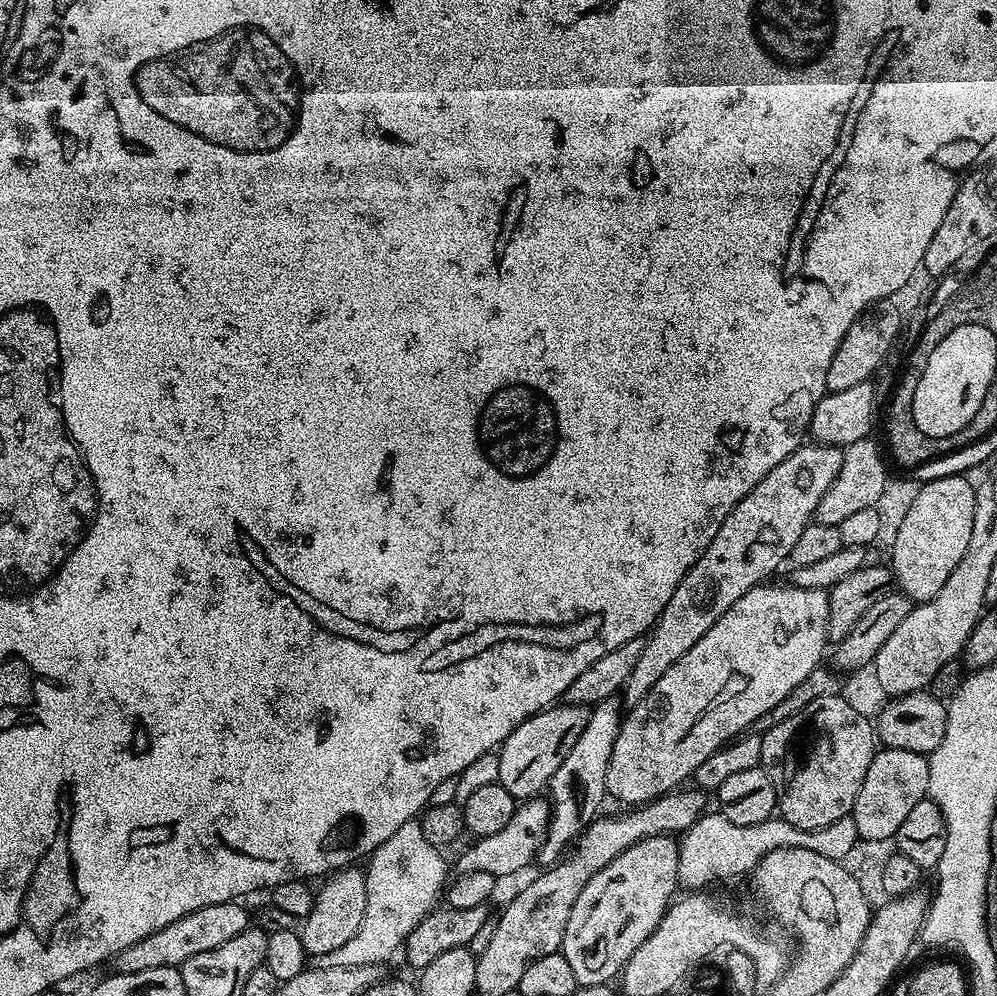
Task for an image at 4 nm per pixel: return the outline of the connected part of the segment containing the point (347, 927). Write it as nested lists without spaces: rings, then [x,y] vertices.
[[[360,866],[341,868],[333,871],[323,881],[325,884],[318,888],[310,914],[299,929],[302,946],[308,952],[309,957],[319,958],[330,954],[330,950],[338,950],[338,946],[350,942],[350,938],[354,938],[354,934],[358,934],[358,926],[362,926],[362,914],[366,914],[366,878],[364,874],[365,869]]]

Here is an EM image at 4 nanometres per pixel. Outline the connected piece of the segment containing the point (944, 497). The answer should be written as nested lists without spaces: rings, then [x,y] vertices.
[[[961,474],[921,483],[920,493],[913,498],[896,528],[890,561],[894,584],[916,604],[932,600],[946,586],[946,578],[954,574],[954,566],[962,562],[962,554],[966,554],[976,505],[976,484],[967,478]]]

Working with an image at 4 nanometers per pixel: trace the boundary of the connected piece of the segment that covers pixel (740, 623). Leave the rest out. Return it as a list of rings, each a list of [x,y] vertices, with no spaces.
[[[765,582],[738,598],[714,626],[690,646],[690,650],[654,682],[654,686],[650,686],[650,694],[627,709],[606,770],[608,796],[621,800],[624,806],[639,806],[666,796],[691,781],[698,766],[702,766],[710,754],[747,733],[756,720],[774,710],[811,671],[821,667],[824,647],[830,644],[829,618],[830,602],[823,588]]]

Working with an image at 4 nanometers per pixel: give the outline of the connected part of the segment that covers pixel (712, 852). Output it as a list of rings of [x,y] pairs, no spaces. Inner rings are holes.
[[[708,810],[701,814],[679,837],[678,884],[684,890],[708,890],[719,880],[732,880],[735,876],[747,877],[774,850],[783,848],[805,848],[822,854],[822,858],[842,861],[850,848],[858,841],[854,818],[849,814],[838,818],[825,828],[811,832],[794,827],[782,818],[758,822],[754,826],[737,826],[719,810]]]

